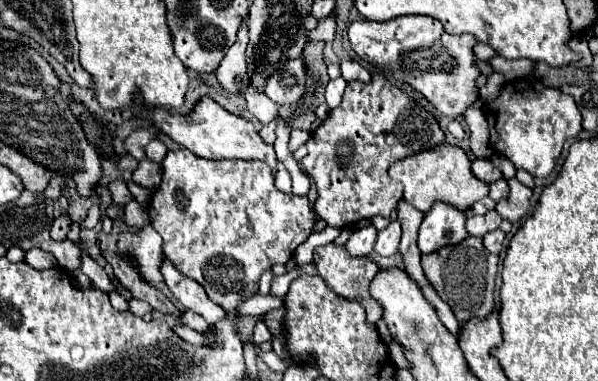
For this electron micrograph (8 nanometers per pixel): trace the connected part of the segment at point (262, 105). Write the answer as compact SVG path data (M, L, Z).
M247 88L241 94L247 103L249 111L261 123L268 124L278 117L279 105L273 103L264 93L260 94Z

